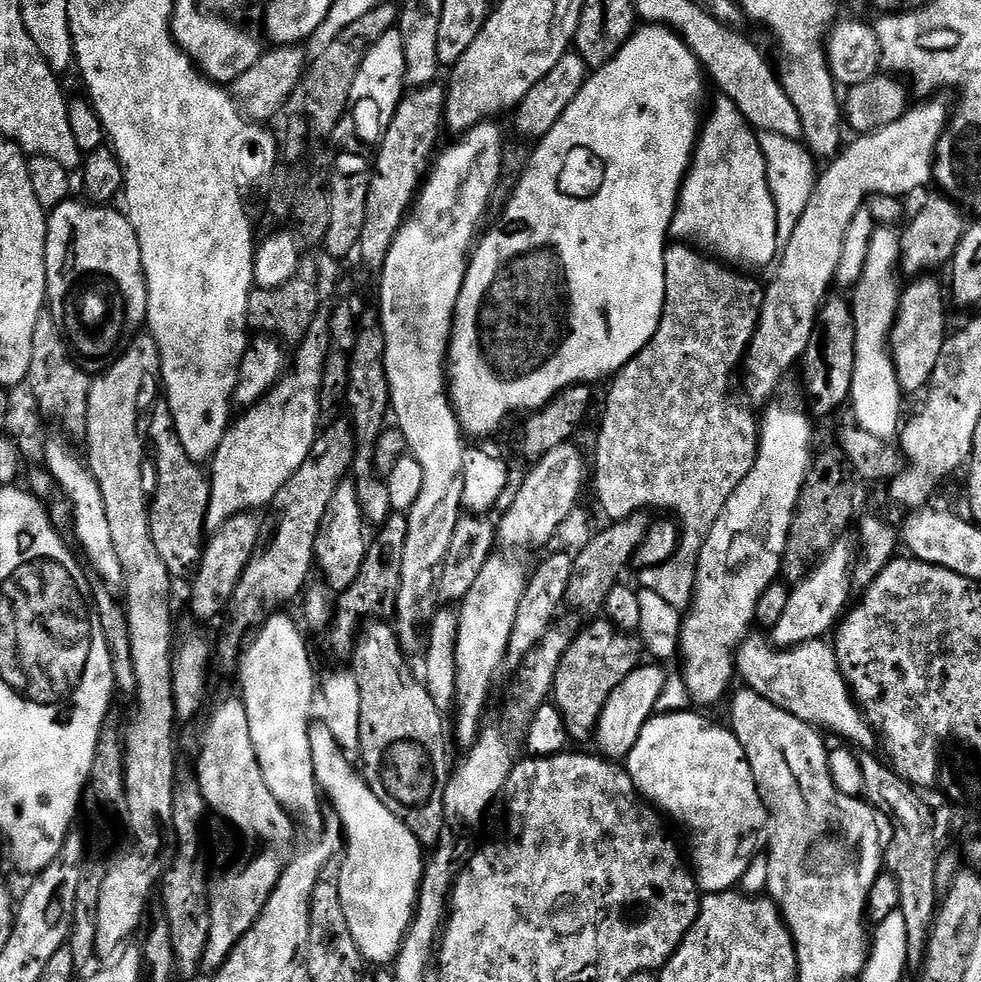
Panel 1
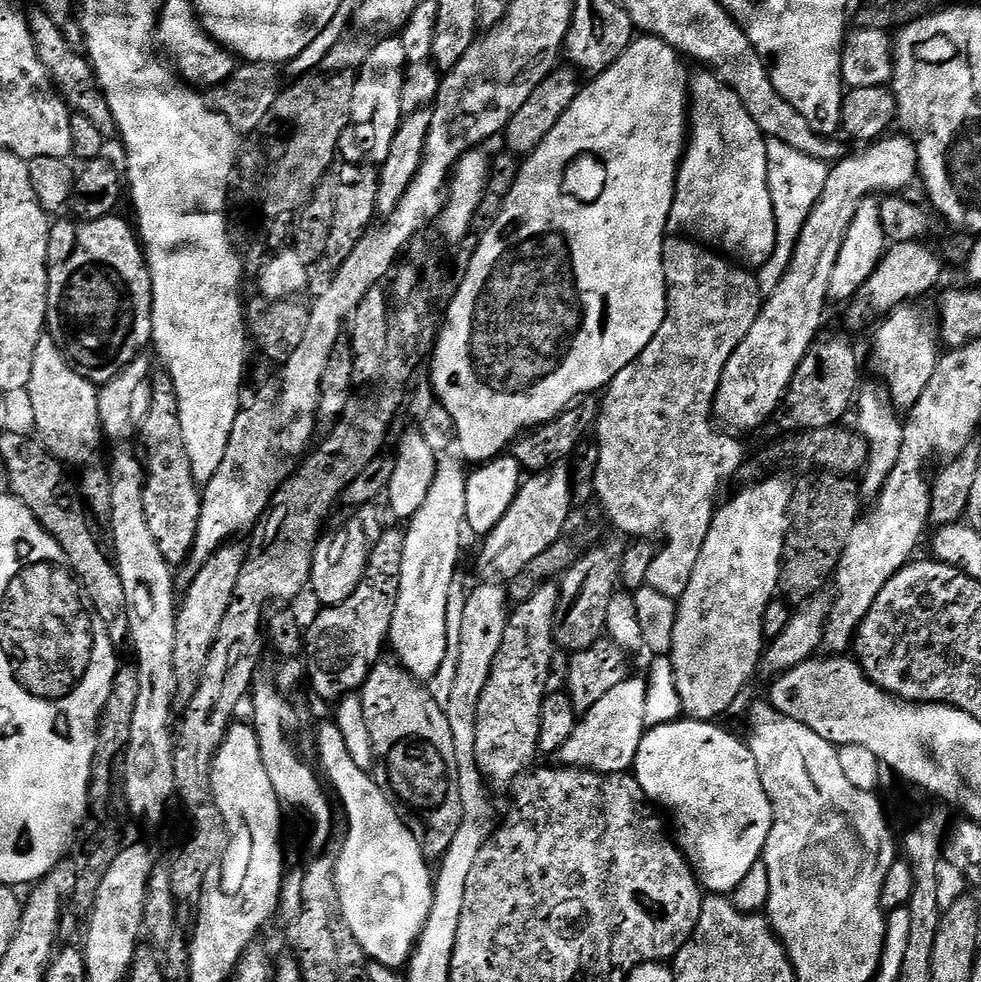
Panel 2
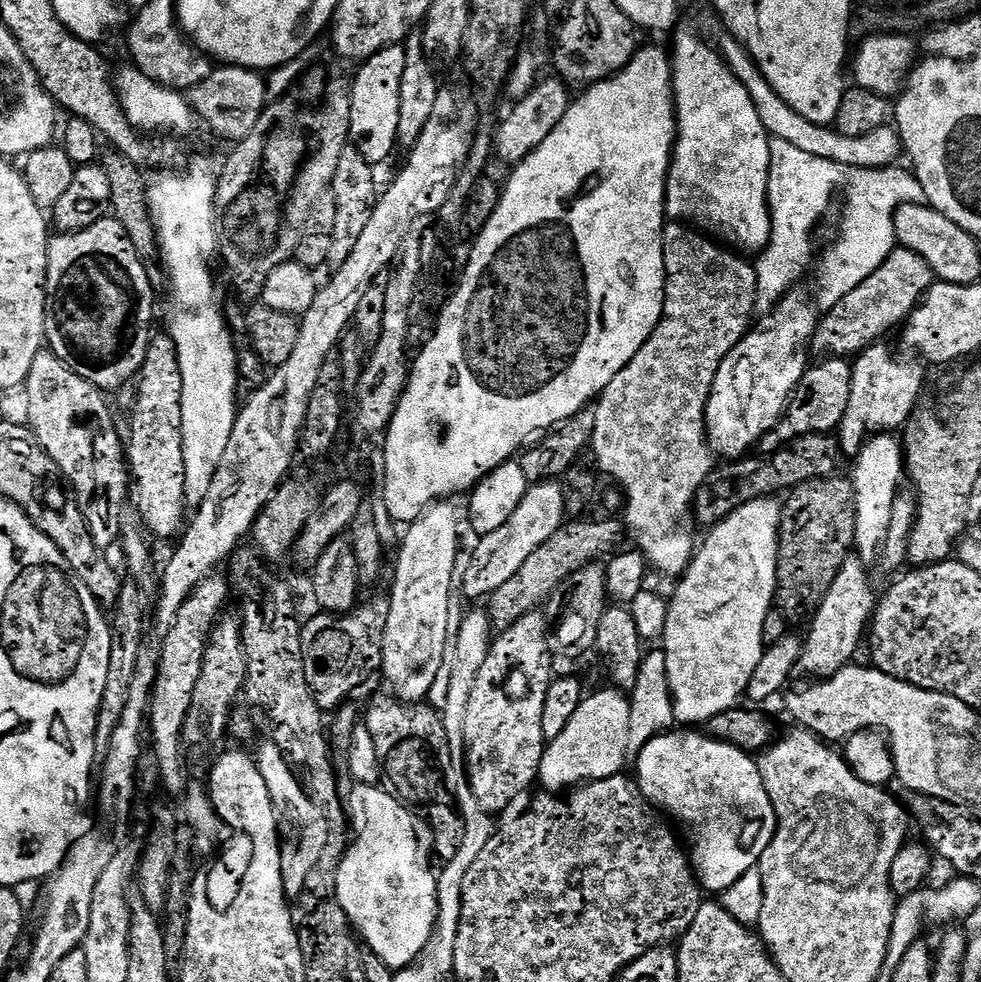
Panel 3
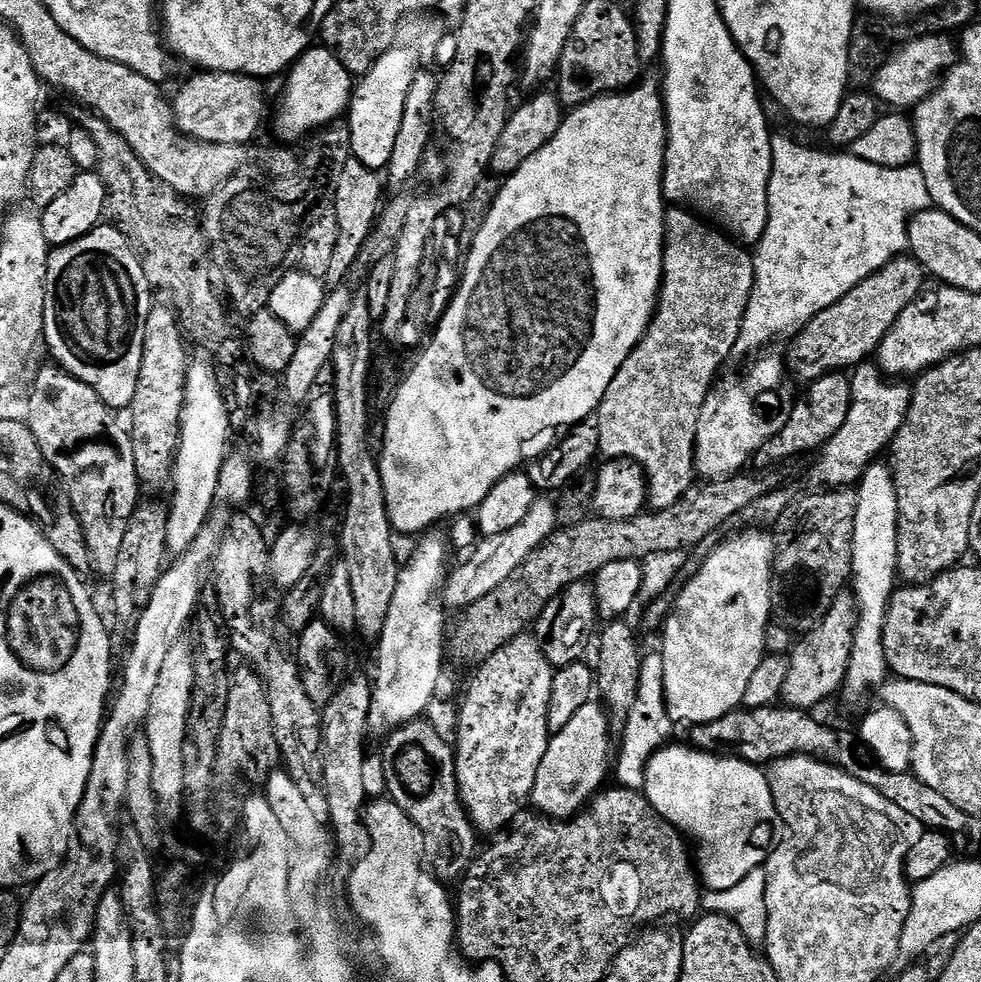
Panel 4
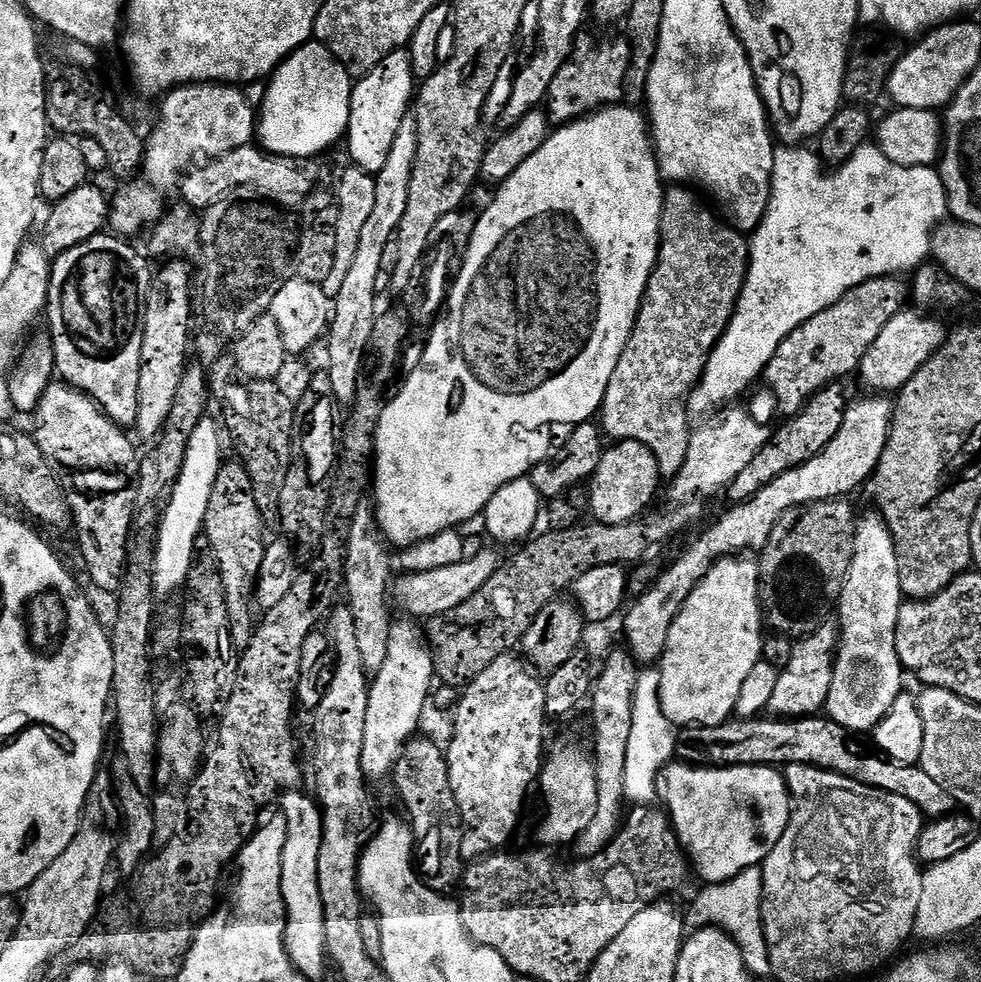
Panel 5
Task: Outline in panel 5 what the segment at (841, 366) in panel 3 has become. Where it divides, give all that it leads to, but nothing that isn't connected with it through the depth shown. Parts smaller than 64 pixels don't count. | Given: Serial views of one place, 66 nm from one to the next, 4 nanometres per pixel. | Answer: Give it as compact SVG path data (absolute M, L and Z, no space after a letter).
M840 382L827 384L809 400L808 405L797 416L785 419L783 421L785 424L777 432L773 431L769 435L766 446L758 450L754 462L750 462L750 466L746 466L746 470L742 470L742 474L738 474L738 478L734 478L734 482L728 485L726 496L729 496L732 504L742 504L754 498L754 494L770 486L774 478L810 462L810 458L822 454L822 450L826 450L826 446L834 442L834 434L842 430L844 415L850 403L850 396L844 393L844 386Z

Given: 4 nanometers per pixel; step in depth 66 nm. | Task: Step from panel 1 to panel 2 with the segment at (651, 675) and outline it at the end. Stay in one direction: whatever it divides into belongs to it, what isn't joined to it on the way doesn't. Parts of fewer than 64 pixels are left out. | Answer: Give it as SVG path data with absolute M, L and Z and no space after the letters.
M632 674L618 682L618 686L608 691L599 702L594 702L594 706L590 706L590 710L577 719L574 732L560 748L559 763L586 768L590 772L628 772L636 763L638 746L646 731L644 714L647 688L647 679L639 680L636 674Z

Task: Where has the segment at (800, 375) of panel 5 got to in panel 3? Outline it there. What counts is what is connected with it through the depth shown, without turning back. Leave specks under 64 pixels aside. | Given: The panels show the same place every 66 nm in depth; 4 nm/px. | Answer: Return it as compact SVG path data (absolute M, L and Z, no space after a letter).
M897 246L888 255L886 262L882 262L882 266L878 266L878 270L874 270L874 274L870 274L870 278L866 278L861 284L854 286L854 290L850 290L850 294L846 294L846 298L839 300L834 307L827 309L819 317L816 332L812 336L811 351L815 355L817 352L817 357L820 358L852 358L865 352L870 345L883 341L884 335L891 328L899 329L903 325L908 315L919 304L920 299L928 293L928 287L933 282L934 277L927 262L918 254L914 254L914 250L906 250Z

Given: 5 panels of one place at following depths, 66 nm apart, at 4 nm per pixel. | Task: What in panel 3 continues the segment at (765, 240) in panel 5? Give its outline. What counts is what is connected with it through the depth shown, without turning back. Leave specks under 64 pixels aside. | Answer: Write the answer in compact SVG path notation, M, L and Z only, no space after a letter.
M771 138L768 141L770 146L770 170L768 171L768 211L772 214L772 233L764 251L759 253L755 261L756 270L756 312L763 314L771 312L773 308L787 292L792 291L801 283L804 271L812 260L812 231L820 224L824 211L832 204L832 195L836 188L844 188L844 217L840 220L840 237L836 245L825 254L820 260L820 273L816 276L816 292L814 300L821 309L827 310L854 286L858 286L886 258L897 248L896 235L894 234L894 214L903 204L919 204L924 200L922 186L916 181L915 175L907 167L893 166L890 168L847 168L841 164L821 162L803 150L797 150L790 146L790 142L782 142L782 138Z

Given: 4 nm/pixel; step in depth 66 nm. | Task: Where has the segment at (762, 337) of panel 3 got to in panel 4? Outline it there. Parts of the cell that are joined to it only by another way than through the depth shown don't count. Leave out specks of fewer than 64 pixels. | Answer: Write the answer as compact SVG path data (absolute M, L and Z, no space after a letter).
M768 354L757 355L753 359L757 360L741 376L736 376L733 380L721 379L708 393L706 402L702 402L696 435L696 471L705 480L717 480L719 476L735 476L737 472L747 469L756 452L762 450L762 446L766 446L766 442L770 442L770 438L774 438L774 434L780 432L781 421L779 419L767 420L760 413L760 399L767 392L779 390L780 383L784 380L784 372L786 376L786 360L785 357L783 360L780 356L764 355Z

